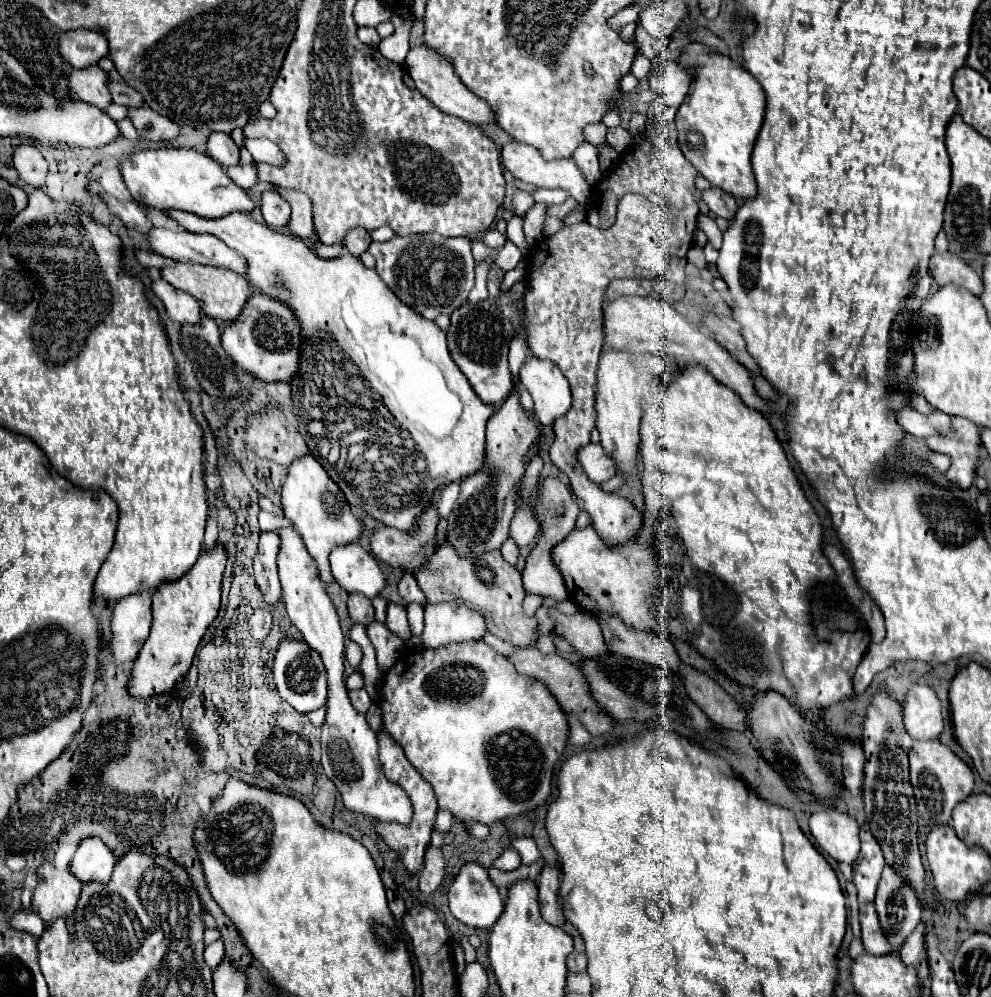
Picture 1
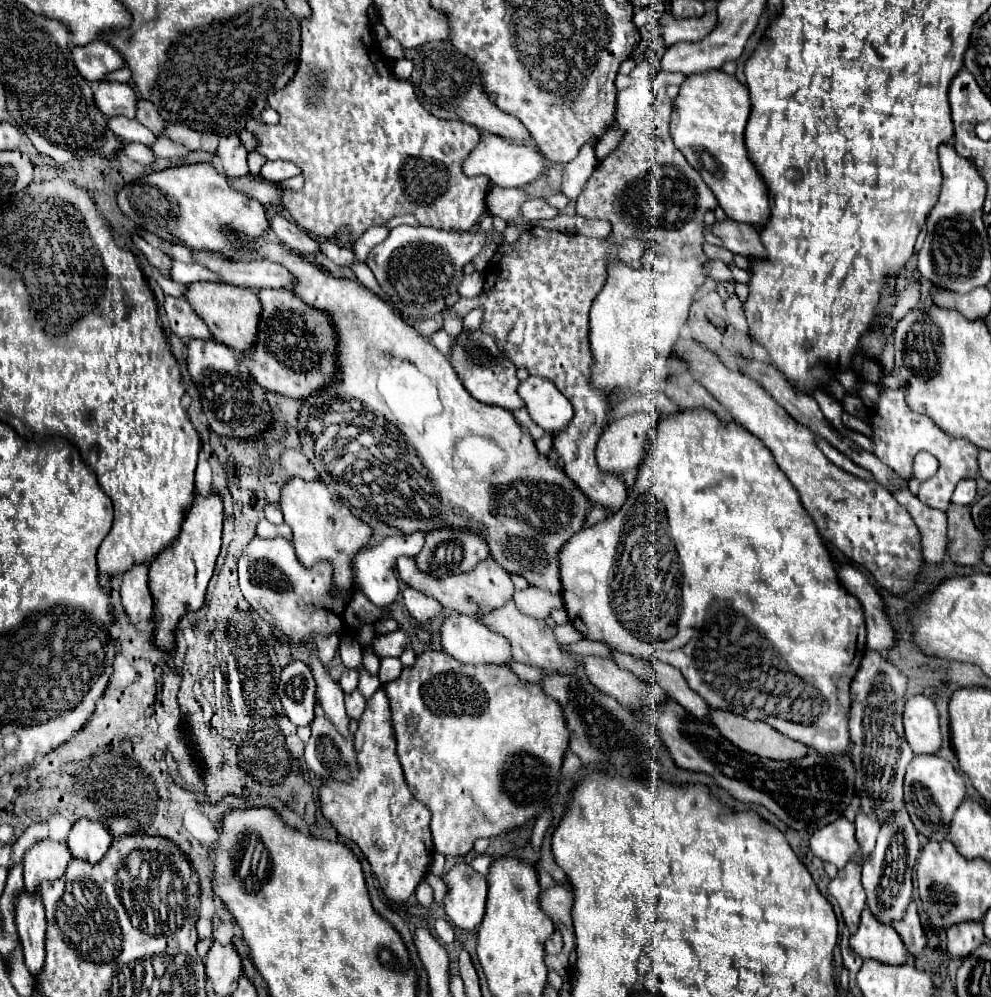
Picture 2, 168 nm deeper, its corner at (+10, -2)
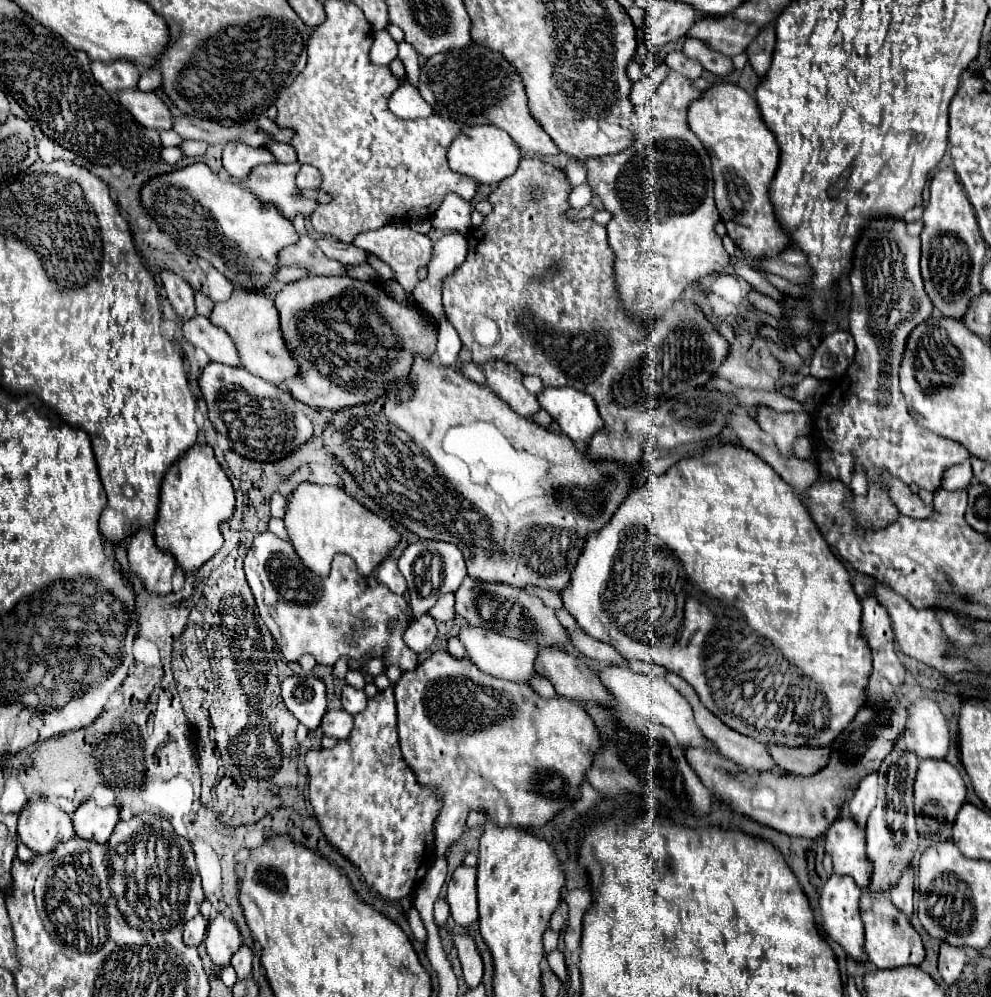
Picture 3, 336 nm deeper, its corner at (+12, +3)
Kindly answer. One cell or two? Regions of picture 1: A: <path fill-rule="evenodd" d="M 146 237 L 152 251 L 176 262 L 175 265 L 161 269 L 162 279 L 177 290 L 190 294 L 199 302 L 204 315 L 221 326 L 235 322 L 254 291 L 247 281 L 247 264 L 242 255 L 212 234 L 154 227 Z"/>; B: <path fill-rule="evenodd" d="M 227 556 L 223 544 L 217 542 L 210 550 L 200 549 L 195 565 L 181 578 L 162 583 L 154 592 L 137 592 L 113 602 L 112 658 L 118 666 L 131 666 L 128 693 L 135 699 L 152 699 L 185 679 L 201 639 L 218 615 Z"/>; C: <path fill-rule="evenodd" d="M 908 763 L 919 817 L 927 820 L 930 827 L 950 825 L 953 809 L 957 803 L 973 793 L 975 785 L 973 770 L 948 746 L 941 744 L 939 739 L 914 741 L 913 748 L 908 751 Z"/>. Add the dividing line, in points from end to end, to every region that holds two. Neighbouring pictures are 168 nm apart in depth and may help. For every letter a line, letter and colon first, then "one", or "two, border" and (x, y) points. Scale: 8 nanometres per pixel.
A: two, border (176, 262), (183, 261), (214, 265), (230, 269), (245, 276)
B: two, border (153, 592), (151, 594), (152, 620), (150, 629), (146, 640), (131, 665)
C: one

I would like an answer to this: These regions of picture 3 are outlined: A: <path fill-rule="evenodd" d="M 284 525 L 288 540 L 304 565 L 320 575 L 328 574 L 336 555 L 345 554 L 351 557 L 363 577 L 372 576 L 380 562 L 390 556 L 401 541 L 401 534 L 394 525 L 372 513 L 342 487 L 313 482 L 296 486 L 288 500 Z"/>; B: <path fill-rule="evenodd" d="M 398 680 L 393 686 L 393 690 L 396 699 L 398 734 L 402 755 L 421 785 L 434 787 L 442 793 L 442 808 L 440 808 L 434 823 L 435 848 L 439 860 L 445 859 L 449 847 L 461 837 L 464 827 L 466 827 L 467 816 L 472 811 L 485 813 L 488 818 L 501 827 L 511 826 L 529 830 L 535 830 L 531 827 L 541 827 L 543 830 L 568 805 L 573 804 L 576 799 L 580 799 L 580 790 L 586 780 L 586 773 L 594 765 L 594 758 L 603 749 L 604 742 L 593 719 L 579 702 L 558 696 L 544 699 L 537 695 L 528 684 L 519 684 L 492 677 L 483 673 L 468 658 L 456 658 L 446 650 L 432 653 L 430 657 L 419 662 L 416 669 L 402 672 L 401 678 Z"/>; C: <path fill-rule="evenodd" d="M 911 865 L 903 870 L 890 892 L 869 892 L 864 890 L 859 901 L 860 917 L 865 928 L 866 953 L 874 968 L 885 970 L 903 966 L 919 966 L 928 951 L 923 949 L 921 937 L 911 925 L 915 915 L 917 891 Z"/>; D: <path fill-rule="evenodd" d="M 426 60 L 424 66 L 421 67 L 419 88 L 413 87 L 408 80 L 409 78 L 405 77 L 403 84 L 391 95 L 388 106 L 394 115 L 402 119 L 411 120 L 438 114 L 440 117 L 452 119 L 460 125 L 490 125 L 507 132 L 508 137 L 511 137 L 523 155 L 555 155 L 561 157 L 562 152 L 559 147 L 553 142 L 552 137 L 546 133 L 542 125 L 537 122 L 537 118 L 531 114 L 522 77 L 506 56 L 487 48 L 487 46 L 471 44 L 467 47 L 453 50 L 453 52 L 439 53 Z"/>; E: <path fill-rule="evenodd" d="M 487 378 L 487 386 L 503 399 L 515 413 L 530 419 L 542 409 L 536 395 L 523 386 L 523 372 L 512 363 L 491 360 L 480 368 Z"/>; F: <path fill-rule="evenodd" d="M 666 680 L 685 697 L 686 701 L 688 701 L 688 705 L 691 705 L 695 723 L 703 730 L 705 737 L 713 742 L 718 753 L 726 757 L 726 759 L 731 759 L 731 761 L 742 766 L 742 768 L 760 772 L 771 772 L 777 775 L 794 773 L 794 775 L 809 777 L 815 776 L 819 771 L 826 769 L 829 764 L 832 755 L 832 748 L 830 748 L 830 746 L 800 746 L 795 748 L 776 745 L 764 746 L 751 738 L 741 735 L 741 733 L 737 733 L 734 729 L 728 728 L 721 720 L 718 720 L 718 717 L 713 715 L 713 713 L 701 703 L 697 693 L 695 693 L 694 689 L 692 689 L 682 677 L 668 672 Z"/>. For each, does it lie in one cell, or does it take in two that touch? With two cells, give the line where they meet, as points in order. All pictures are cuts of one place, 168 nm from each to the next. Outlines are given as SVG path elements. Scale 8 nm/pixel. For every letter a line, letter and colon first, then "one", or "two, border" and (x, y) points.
A: one
B: one
C: two, border (890, 892), (889, 895), (892, 902), (912, 919)
D: two, border (418, 88), (422, 98), (436, 113)
E: one
F: two, border (766, 746), (766, 750), (772, 759), (788, 772)

